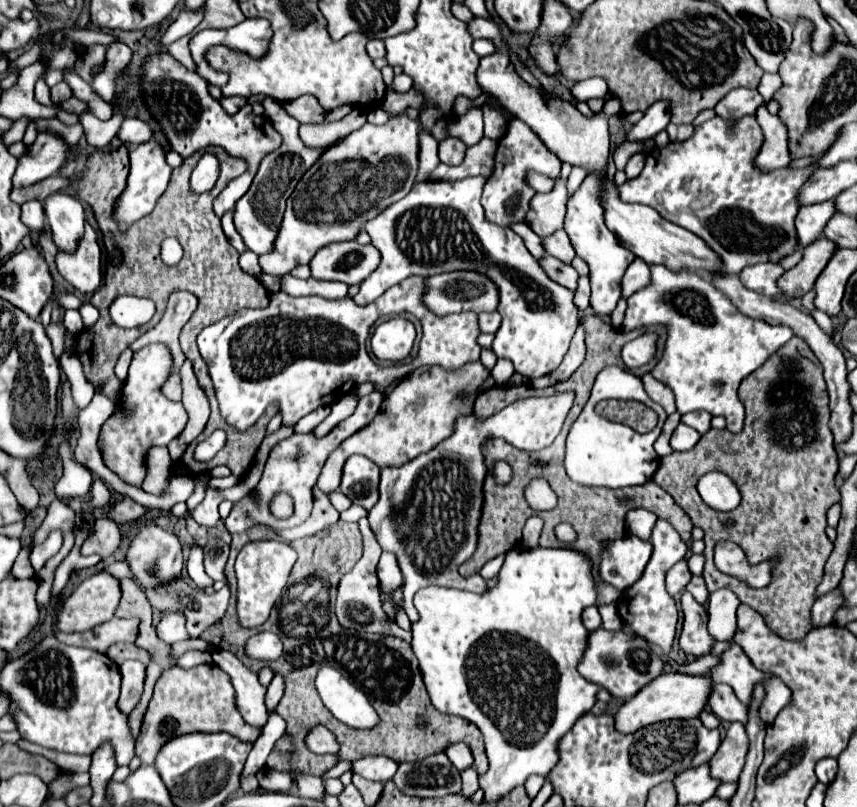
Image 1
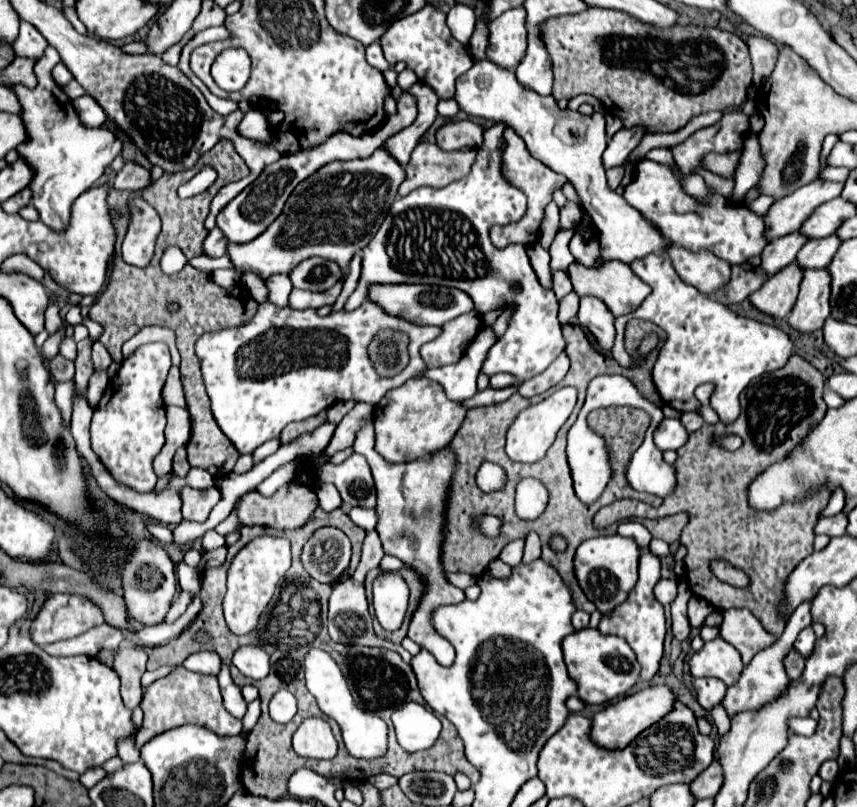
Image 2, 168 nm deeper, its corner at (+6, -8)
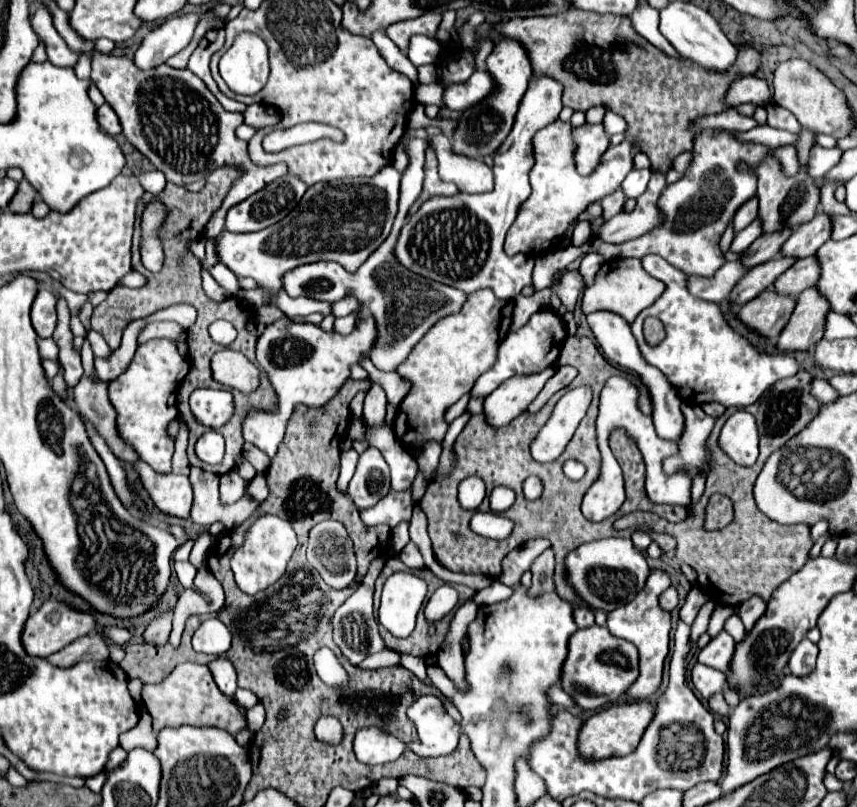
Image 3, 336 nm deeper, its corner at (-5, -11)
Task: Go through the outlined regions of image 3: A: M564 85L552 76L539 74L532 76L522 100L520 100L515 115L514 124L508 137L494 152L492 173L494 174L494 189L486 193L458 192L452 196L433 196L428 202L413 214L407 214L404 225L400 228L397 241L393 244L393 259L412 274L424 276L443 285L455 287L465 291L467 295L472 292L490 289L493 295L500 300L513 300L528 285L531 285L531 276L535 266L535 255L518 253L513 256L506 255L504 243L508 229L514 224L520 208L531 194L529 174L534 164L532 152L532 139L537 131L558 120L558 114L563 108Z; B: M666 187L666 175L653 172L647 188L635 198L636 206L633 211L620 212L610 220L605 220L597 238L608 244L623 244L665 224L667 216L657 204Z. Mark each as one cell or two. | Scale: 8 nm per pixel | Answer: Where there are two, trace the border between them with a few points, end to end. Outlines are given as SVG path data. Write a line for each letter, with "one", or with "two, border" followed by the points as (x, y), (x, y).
A: one
B: one

